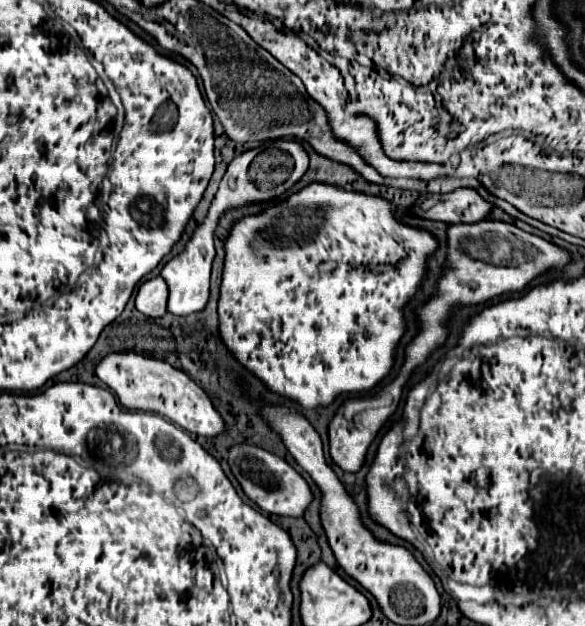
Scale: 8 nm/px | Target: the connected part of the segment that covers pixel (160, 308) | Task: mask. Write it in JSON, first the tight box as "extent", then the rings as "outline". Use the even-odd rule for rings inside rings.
{"extent":[135,277,167,319],"outline":[[[161,277],[145,281],[135,297],[135,309],[149,319],[163,317],[167,311],[167,285]]]}

